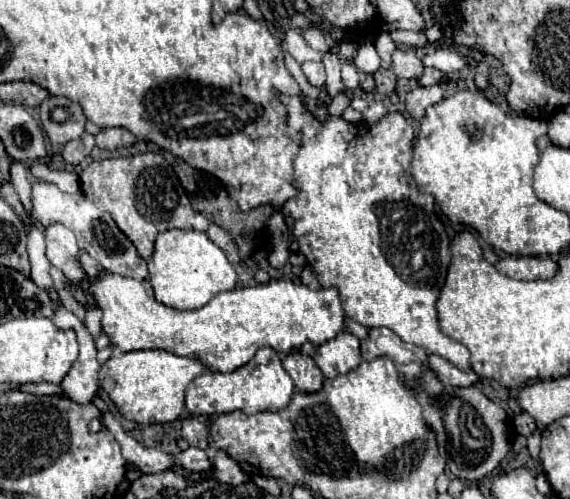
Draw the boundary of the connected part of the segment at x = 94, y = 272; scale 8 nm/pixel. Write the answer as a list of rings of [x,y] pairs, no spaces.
[[[81,251],[81,261],[83,261],[83,269],[85,269],[91,277],[97,277],[97,275],[103,273],[103,271],[101,271],[101,265],[99,265],[93,257],[87,257],[87,253],[83,253],[83,251]]]

